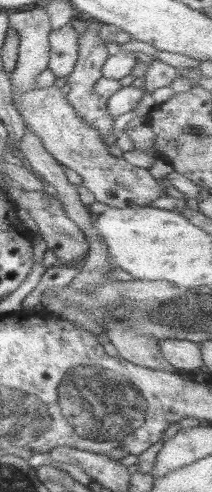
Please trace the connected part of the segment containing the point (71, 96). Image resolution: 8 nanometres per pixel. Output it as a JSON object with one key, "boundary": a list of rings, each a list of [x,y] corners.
{"boundary":[[[84,17],[84,21],[87,27],[85,27],[83,33],[79,33],[79,54],[72,73],[67,77],[70,90],[65,96],[68,103],[74,108],[74,111],[76,111],[80,117],[83,117],[84,121],[87,121],[97,129],[96,133],[99,134],[99,138],[101,137],[105,145],[113,145],[116,144],[118,134],[118,132],[115,133],[112,128],[115,119],[108,113],[107,99],[99,96],[94,91],[95,83],[102,77],[101,69],[103,63],[109,56],[105,41],[100,39],[98,33],[102,23],[88,17]]]}

